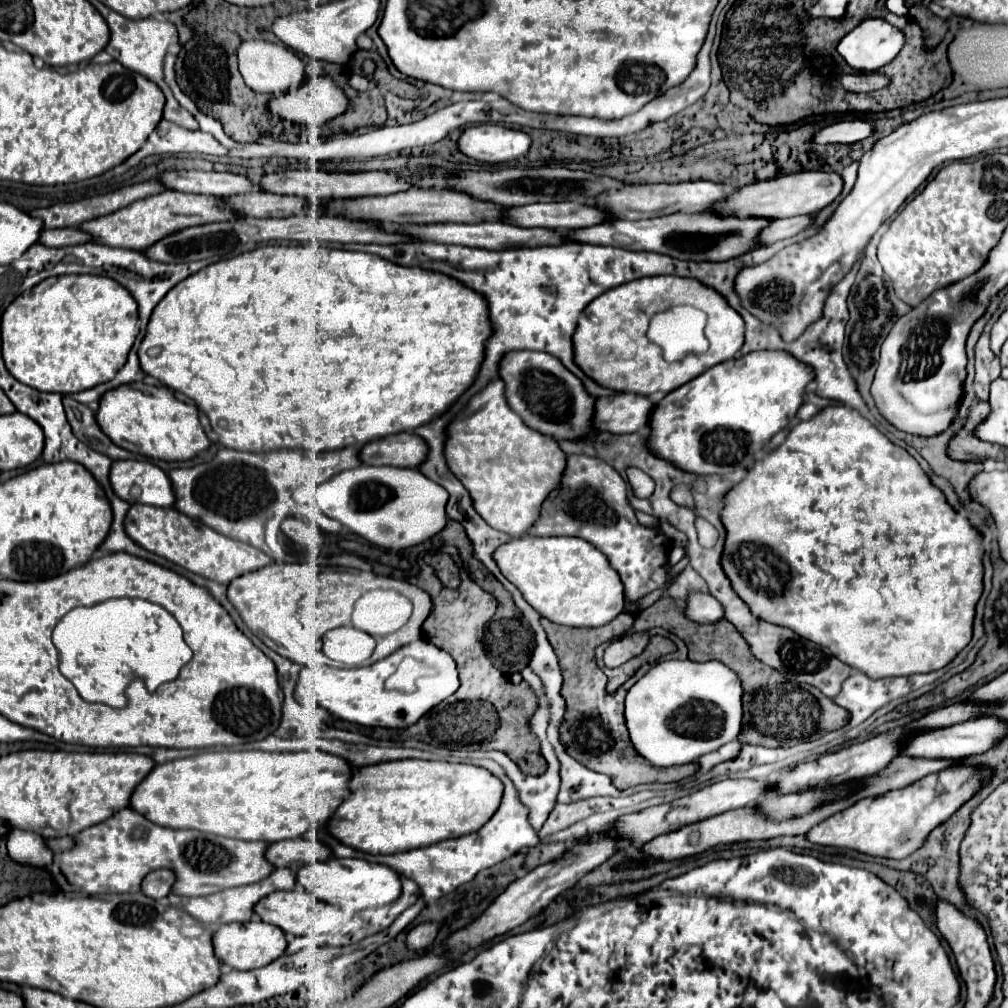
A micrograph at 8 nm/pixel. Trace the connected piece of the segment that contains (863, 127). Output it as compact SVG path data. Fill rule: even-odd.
M843 120L825 126L823 130L815 132L815 144L853 144L867 138L873 132L869 120Z

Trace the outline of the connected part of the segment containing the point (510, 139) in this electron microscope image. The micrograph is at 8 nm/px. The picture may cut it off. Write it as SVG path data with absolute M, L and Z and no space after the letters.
M501 124L469 126L457 138L457 148L469 158L497 164L527 154L531 138L520 129Z

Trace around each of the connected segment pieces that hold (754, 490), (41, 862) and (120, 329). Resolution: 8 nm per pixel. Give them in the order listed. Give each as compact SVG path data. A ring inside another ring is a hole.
M837 404L825 406L821 412L809 420L801 420L791 428L785 442L773 452L765 454L753 464L747 476L737 482L721 500L721 522L725 526L725 544L721 554L721 568L729 578L735 594L747 604L753 616L783 626L803 636L809 642L815 642L841 662L851 668L861 670L869 678L887 678L887 676L911 676L915 672L931 672L947 666L971 640L971 628L975 618L975 604L983 592L983 546L981 536L965 518L959 518L955 510L947 504L941 490L937 490L921 466L909 456L901 446L889 442L867 418L857 410ZM755 544L769 550L755 550Z
M11 830L7 836L9 856L19 864L49 868L53 862L53 852L45 846L41 836L23 830Z
M65 274L39 282L25 296L19 294L1 316L1 354L5 368L21 384L41 392L73 394L111 380L127 362L137 336L137 306L129 292L107 276Z

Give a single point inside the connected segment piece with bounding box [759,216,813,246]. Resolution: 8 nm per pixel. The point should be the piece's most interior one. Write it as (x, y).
(780, 229)

